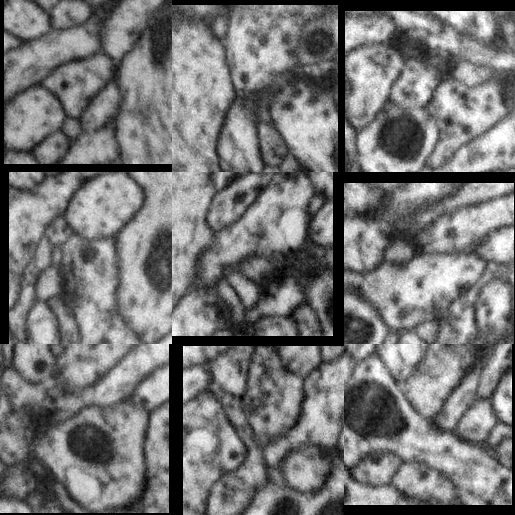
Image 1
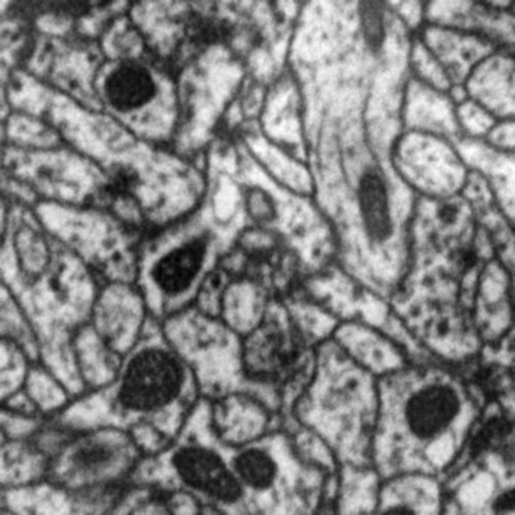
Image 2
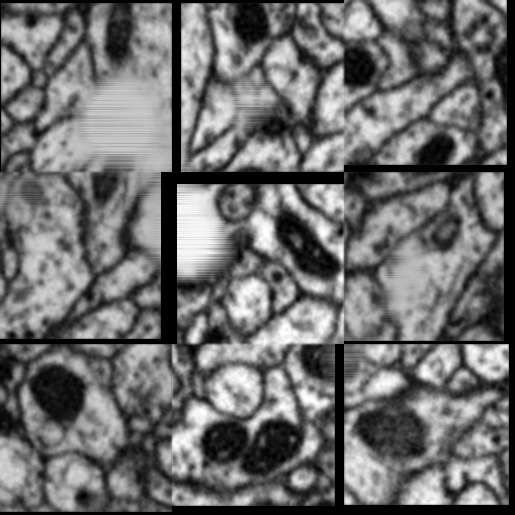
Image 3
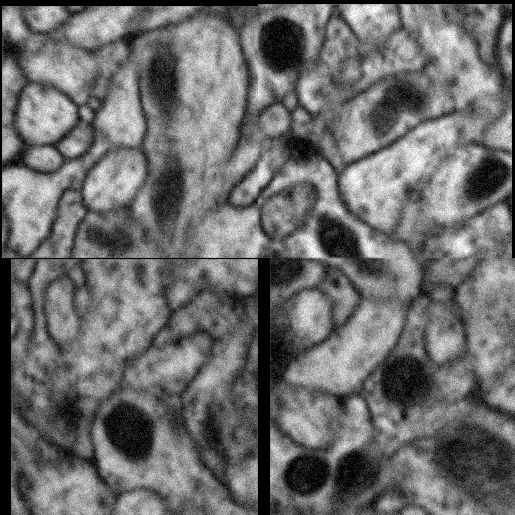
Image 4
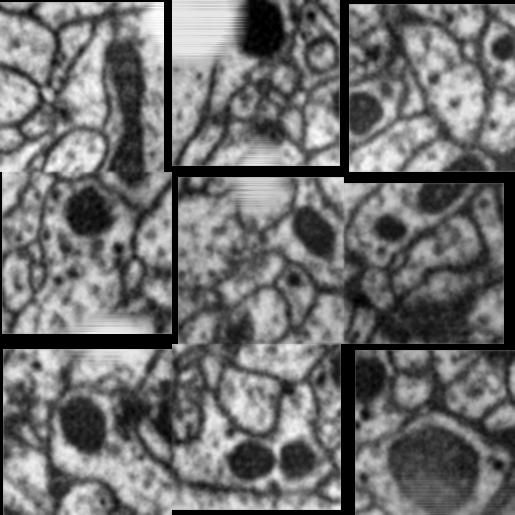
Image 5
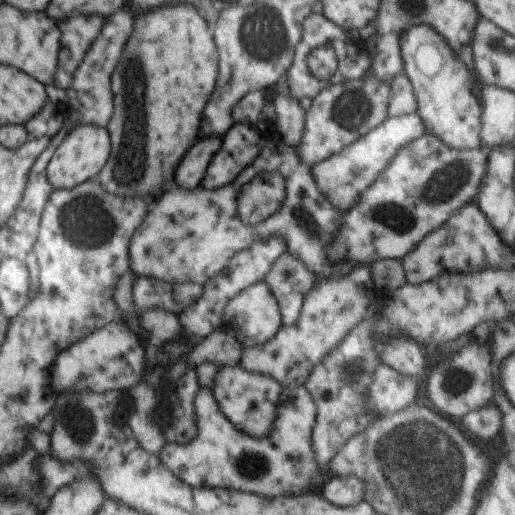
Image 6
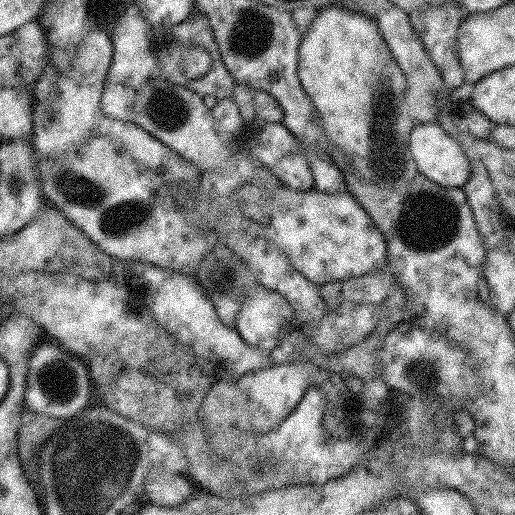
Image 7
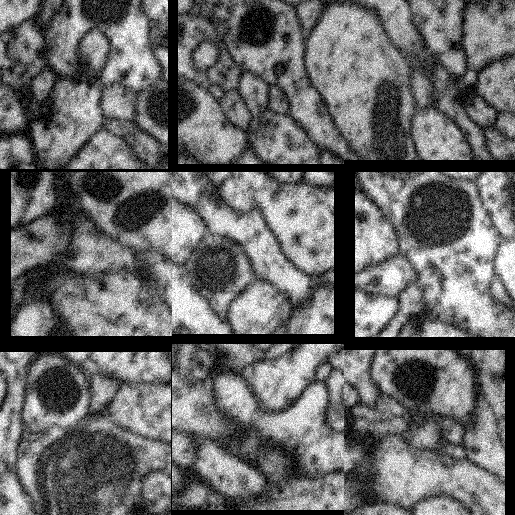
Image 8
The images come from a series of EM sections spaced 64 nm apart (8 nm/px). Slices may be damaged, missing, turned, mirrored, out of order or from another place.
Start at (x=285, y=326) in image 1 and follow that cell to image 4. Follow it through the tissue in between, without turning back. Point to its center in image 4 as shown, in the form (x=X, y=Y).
(x=306, y=321)

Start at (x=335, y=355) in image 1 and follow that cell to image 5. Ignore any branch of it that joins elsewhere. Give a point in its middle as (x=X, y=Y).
(x=295, y=285)

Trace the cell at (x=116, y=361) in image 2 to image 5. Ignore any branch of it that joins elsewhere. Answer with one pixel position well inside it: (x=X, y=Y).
(x=410, y=392)

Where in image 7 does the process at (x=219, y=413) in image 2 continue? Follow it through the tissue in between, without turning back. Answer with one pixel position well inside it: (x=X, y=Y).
(x=271, y=394)

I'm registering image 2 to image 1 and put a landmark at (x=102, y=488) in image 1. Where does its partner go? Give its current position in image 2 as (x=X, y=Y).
(x=420, y=450)

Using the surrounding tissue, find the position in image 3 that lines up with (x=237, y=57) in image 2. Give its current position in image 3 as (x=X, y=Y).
(x=267, y=44)

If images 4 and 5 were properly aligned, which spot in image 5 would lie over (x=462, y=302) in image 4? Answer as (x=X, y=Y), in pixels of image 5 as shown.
(x=405, y=311)

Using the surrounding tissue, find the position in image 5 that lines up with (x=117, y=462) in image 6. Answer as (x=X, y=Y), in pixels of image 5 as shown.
(x=120, y=468)

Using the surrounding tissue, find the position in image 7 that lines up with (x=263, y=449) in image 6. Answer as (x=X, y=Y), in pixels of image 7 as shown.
(x=251, y=449)

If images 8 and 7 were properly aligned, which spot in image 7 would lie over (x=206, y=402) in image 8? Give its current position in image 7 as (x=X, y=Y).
(x=206, y=408)

